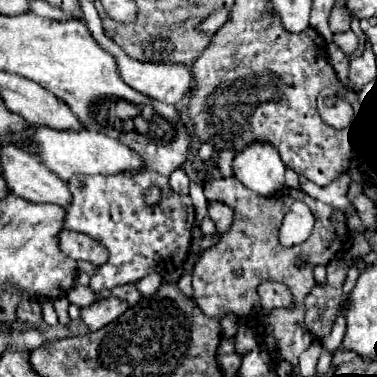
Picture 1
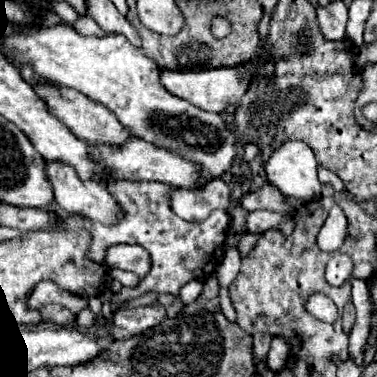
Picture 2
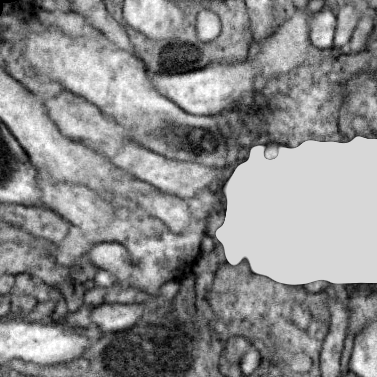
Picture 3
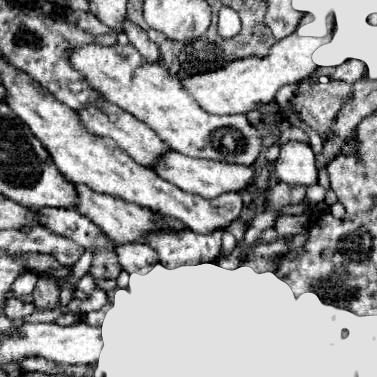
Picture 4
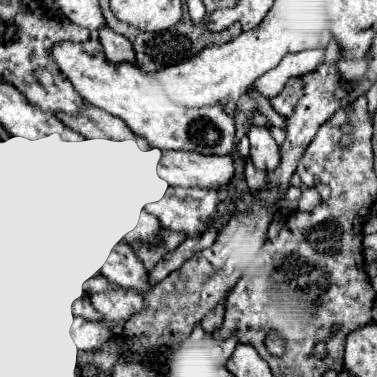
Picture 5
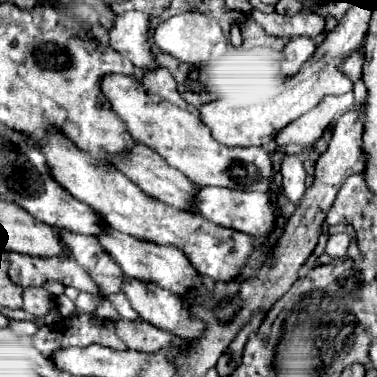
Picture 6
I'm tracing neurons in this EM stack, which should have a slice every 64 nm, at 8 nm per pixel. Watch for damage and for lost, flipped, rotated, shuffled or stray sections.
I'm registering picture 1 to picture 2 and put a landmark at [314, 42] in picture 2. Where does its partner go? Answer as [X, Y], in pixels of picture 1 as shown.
[277, 34]

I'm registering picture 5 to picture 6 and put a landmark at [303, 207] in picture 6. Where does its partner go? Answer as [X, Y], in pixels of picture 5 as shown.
[275, 166]

